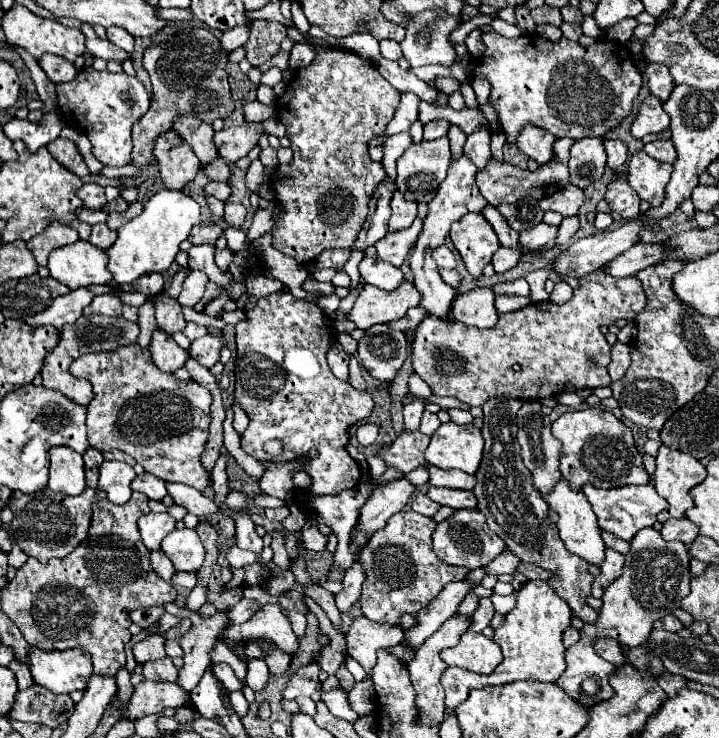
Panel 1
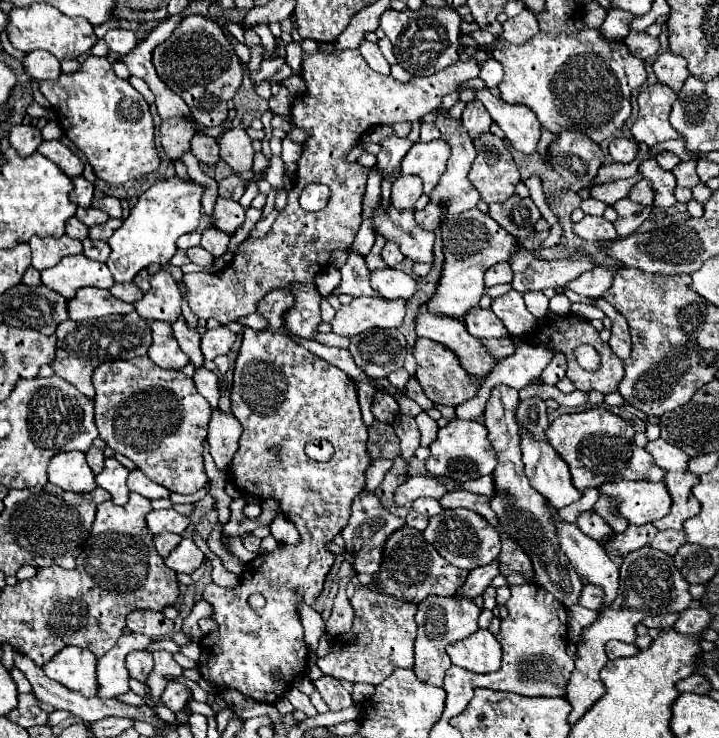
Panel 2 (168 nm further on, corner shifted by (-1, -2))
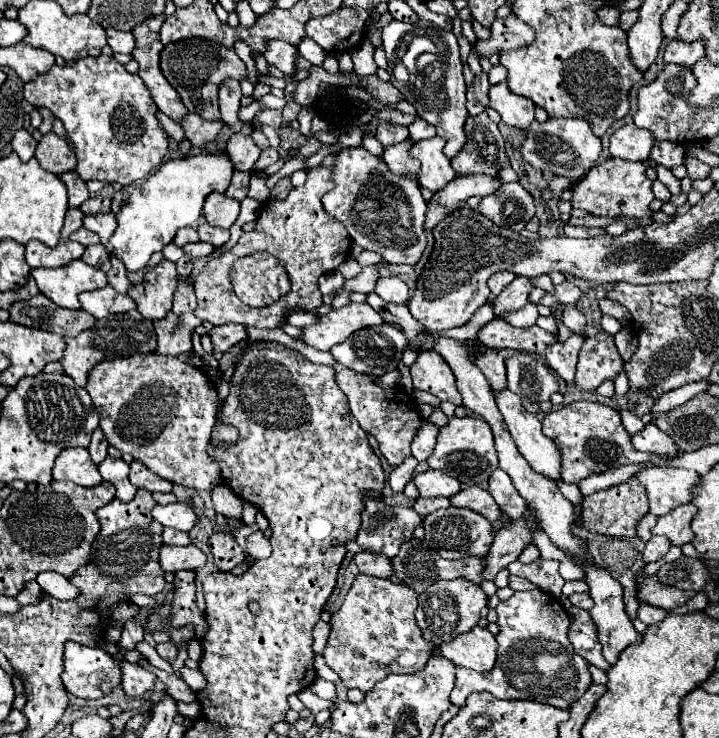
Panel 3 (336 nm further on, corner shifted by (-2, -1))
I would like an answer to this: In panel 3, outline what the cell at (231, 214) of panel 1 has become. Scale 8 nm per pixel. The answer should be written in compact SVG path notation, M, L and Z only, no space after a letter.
M212 192L204 202L204 218L210 226L230 228L240 216L240 202L228 198L226 194Z

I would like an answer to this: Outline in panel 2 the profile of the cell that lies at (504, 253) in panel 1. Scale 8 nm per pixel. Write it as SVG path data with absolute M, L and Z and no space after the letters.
M497 263L485 273L485 285L493 287L499 283L509 283L513 279L513 271L509 263Z

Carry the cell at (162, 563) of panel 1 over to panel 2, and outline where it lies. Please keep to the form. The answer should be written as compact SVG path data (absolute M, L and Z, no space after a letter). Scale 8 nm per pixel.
M159 533L155 535L155 547L157 547L157 553L161 557L167 557L181 541L181 535L175 535L175 533Z

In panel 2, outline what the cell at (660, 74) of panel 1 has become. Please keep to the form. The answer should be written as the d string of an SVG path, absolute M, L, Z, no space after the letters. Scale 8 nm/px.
M665 51L663 55L659 55L659 59L653 65L653 71L657 73L659 83L665 83L675 91L679 91L685 79L691 75L687 69L687 61L671 51Z

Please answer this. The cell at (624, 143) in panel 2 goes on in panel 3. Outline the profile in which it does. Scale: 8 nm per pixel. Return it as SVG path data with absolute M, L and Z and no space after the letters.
M626 124L610 136L610 154L614 158L642 162L650 156L652 146L654 146L654 138L650 136L650 132L636 128L634 124Z

